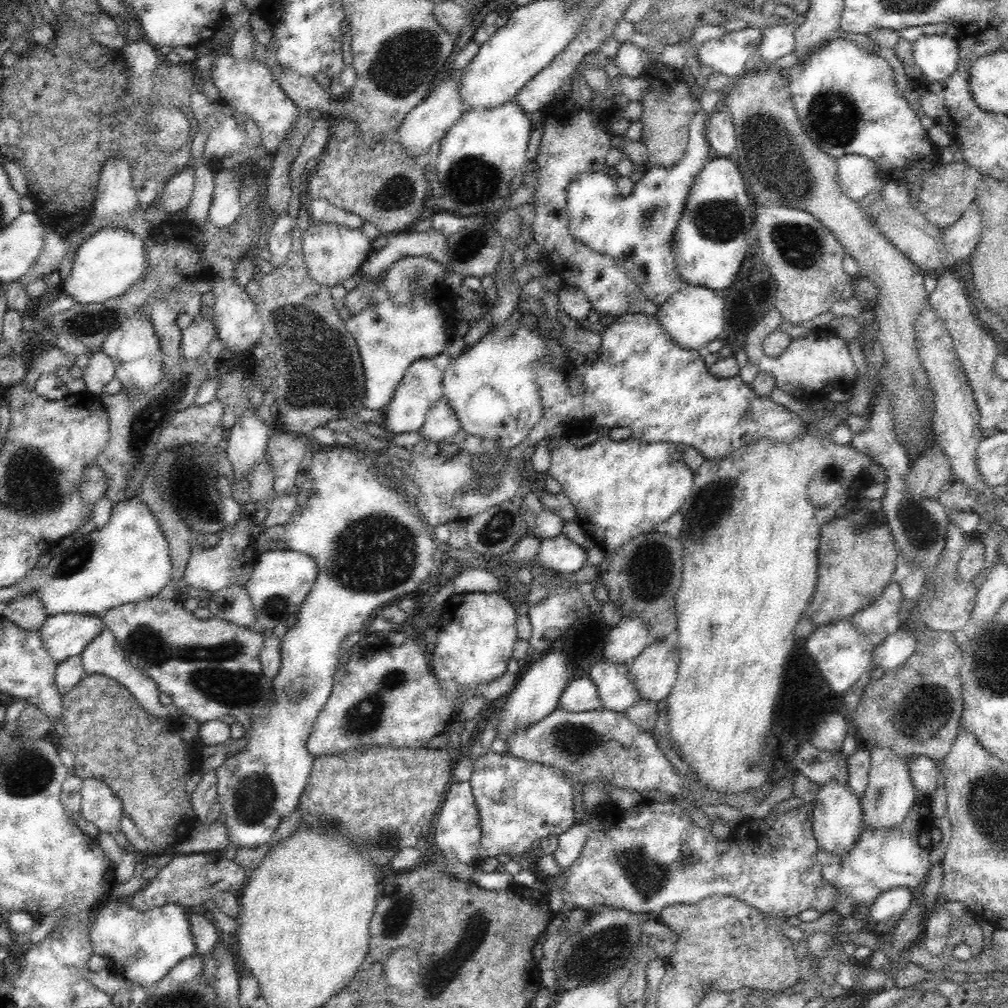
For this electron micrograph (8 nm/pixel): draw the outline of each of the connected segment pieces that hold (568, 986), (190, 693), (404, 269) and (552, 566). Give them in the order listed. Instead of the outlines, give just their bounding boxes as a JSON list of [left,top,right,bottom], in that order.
[[554,906,644,991],[100,595,274,723],[383,256,445,304],[536,533,587,573]]

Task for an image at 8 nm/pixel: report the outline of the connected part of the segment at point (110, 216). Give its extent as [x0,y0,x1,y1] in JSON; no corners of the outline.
[90,156,153,240]

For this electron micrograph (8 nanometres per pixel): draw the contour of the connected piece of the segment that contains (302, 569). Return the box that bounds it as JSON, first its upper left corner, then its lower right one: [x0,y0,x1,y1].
[245,550,316,629]

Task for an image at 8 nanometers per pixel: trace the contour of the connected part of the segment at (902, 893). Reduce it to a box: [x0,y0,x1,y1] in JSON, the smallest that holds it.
[869,888,913,924]

